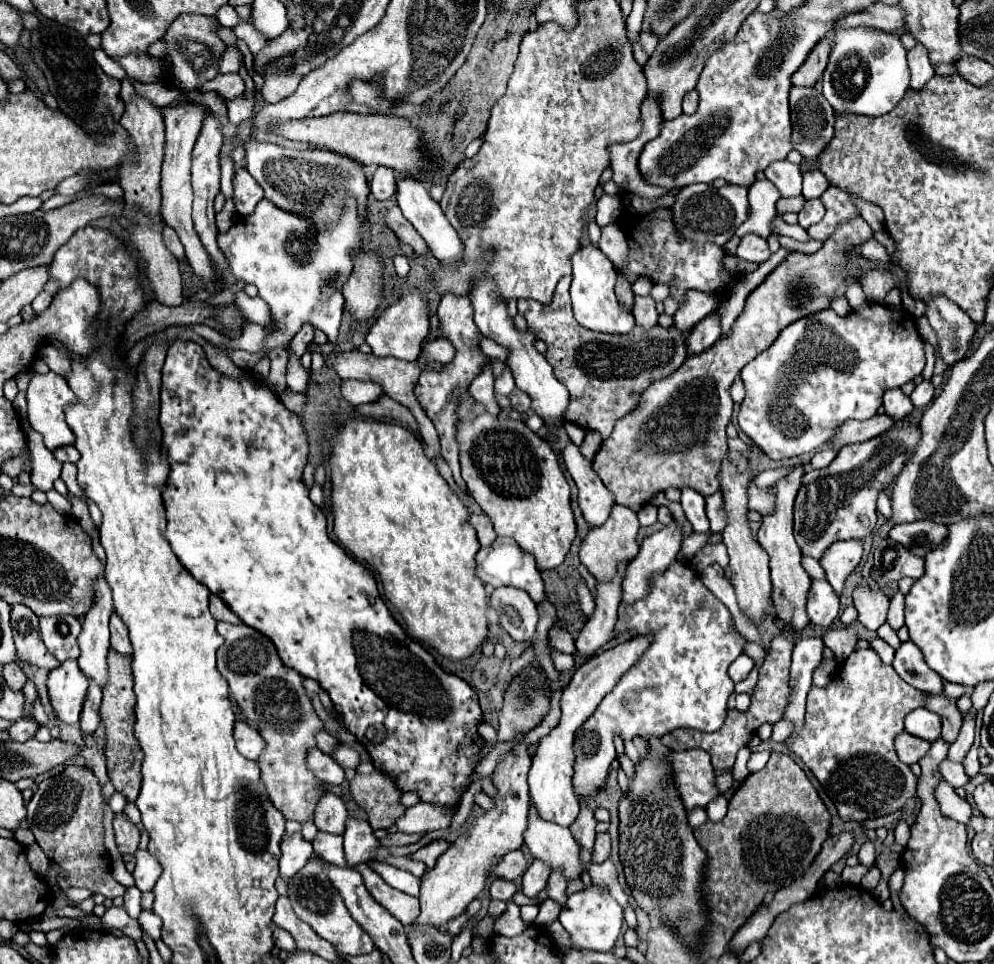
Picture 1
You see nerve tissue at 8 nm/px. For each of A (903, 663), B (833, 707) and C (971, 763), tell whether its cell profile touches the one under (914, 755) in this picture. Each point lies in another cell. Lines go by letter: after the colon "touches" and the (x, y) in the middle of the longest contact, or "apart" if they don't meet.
A: apart
B: touches (896, 750)
C: apart

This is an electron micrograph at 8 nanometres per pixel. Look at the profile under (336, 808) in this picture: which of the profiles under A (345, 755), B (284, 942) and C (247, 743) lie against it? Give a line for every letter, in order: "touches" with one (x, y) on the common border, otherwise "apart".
A: apart
B: apart
C: apart

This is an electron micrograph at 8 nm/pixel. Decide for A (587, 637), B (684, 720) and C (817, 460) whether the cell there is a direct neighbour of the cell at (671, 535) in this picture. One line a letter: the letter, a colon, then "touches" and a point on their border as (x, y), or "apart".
A: touches (622, 582)
B: touches (649, 583)
C: apart

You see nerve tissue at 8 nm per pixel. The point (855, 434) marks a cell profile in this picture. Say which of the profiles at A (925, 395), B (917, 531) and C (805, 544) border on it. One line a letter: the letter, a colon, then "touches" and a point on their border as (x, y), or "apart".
A: apart
B: apart
C: touches (867, 440)

